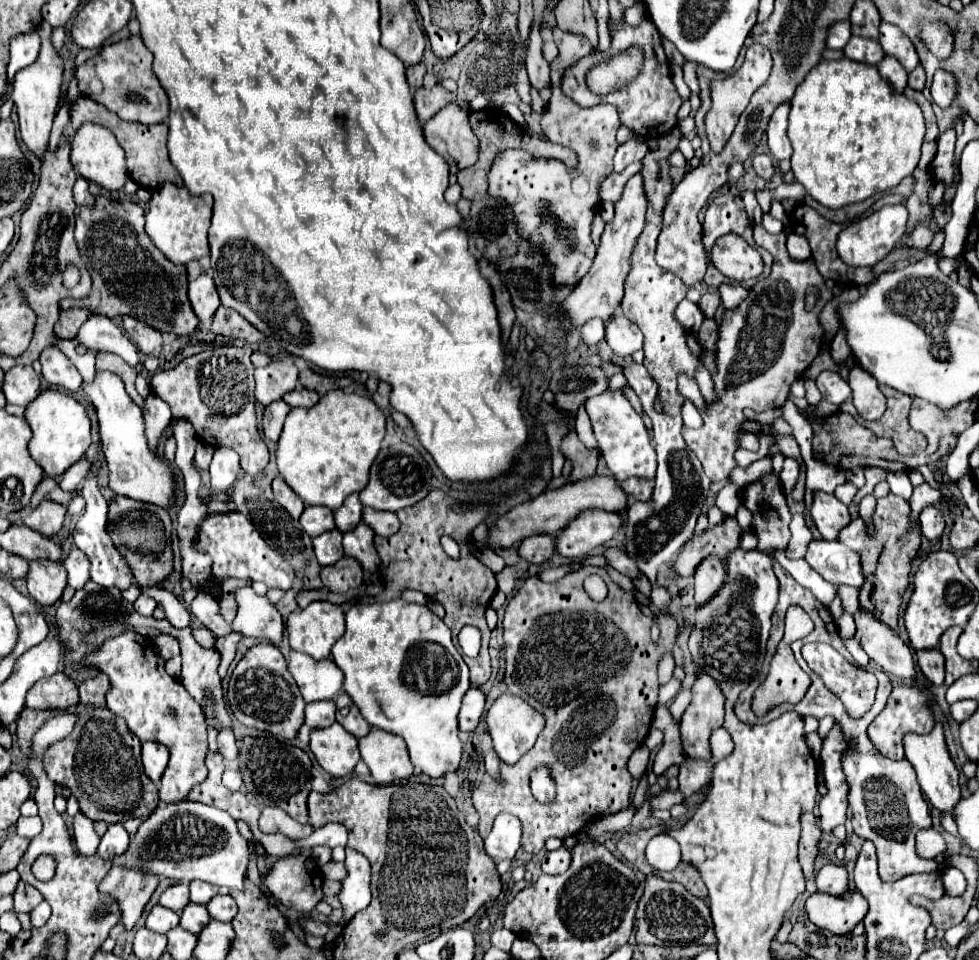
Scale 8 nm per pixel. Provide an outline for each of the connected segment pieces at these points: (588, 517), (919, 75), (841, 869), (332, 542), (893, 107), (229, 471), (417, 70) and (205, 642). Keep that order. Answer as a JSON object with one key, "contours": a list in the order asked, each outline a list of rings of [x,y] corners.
{"contours":[[[[586,509],[556,535],[556,553],[568,559],[582,559],[592,549],[610,541],[620,527],[622,521],[616,513]]],[[[918,65],[912,73],[910,73],[910,77],[908,77],[908,85],[912,87],[912,89],[918,89],[918,91],[922,91],[924,89],[924,69]]],[[[834,863],[824,865],[816,873],[816,885],[818,885],[818,891],[830,893],[830,895],[842,895],[844,891],[850,889],[846,867],[844,865],[834,865]]],[[[332,529],[328,531],[326,535],[320,535],[312,541],[314,545],[314,553],[316,553],[316,559],[322,567],[326,565],[332,565],[336,561],[340,561],[344,557],[344,549],[342,549],[342,533]]],[[[848,57],[838,59],[838,61],[820,61],[806,75],[804,83],[796,89],[796,97],[792,99],[790,121],[788,121],[788,139],[790,139],[793,147],[791,170],[795,176],[795,180],[804,185],[804,189],[806,189],[806,193],[810,197],[814,197],[824,207],[840,209],[840,207],[850,205],[850,203],[860,203],[860,201],[868,199],[872,193],[876,193],[876,191],[886,191],[890,187],[896,187],[904,177],[910,177],[914,173],[918,161],[920,161],[920,147],[922,147],[922,141],[924,141],[924,131],[926,131],[926,125],[924,125],[924,117],[922,117],[920,107],[914,101],[906,99],[902,93],[892,91],[890,85],[880,77],[876,66],[866,63],[856,63],[856,61],[848,59]]],[[[220,447],[214,451],[214,459],[210,463],[210,475],[212,475],[212,493],[210,497],[222,493],[222,491],[228,491],[230,485],[234,483],[236,475],[240,471],[240,461],[238,461],[238,455],[236,451],[232,449],[226,449],[226,447]]],[[[416,63],[416,65],[412,65],[412,67],[408,67],[408,69],[406,69],[406,79],[408,79],[408,83],[410,83],[410,87],[412,87],[412,89],[422,87],[424,73],[426,73],[426,67],[424,67],[422,63]]],[[[198,628],[193,630],[195,640],[205,648],[212,648],[215,644],[215,638],[206,628]]]]}

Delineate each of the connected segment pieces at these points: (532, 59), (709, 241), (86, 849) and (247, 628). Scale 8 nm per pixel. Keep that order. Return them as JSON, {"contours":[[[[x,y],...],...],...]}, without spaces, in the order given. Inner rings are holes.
{"contours":[[[[534,23],[530,39],[528,39],[528,53],[526,53],[526,69],[528,77],[534,89],[544,89],[550,87],[550,67],[548,61],[542,57],[542,39],[538,33],[538,23]]],[[[734,197],[734,205],[730,205],[730,207],[718,207],[716,203],[712,203],[706,209],[706,219],[704,219],[702,227],[704,227],[702,243],[704,243],[706,251],[712,251],[716,239],[726,233],[742,235],[752,247],[756,247],[756,243],[752,239],[752,223],[746,217],[744,203],[740,197]]],[[[78,813],[74,817],[74,841],[82,855],[94,855],[98,849],[98,843],[100,843],[100,837],[94,833],[92,825],[94,823],[82,813]]],[[[242,587],[234,591],[238,613],[232,623],[234,631],[240,631],[244,637],[268,637],[274,645],[282,639],[282,615],[268,601],[260,597],[252,587]]]]}

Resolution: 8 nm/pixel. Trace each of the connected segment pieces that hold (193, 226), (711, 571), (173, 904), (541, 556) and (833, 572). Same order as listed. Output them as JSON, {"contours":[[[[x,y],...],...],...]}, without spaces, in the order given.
{"contours":[[[[166,183],[160,191],[154,191],[148,213],[146,213],[146,233],[152,237],[154,245],[176,265],[186,265],[192,259],[200,259],[210,253],[208,247],[208,227],[212,217],[212,195],[190,195],[186,187],[176,187]]],[[[710,555],[700,563],[694,579],[696,579],[696,585],[694,585],[696,605],[700,605],[700,603],[708,603],[708,599],[712,599],[712,595],[716,595],[716,591],[720,591],[720,587],[724,585],[724,579],[728,579],[728,577],[726,577],[726,571],[724,571],[720,559]]],[[[174,883],[160,895],[160,905],[180,913],[190,903],[188,895],[188,883]]],[[[532,535],[524,539],[518,547],[518,555],[530,565],[542,565],[554,555],[554,537],[550,535]]],[[[812,541],[806,551],[806,561],[832,585],[860,587],[864,575],[860,571],[860,555],[842,543]]]]}

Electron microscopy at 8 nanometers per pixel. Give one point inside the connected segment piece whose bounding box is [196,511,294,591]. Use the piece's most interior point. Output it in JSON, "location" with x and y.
{"location":[237,550]}

